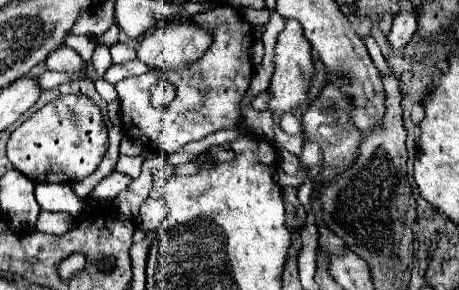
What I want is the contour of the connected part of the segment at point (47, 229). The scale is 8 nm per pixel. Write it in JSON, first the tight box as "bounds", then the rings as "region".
{"bounds":[36,211,74,235],"region":[[[40,211],[36,229],[42,233],[50,233],[50,235],[64,235],[66,231],[70,231],[72,225],[74,225],[74,221],[70,219],[70,215]]]}

